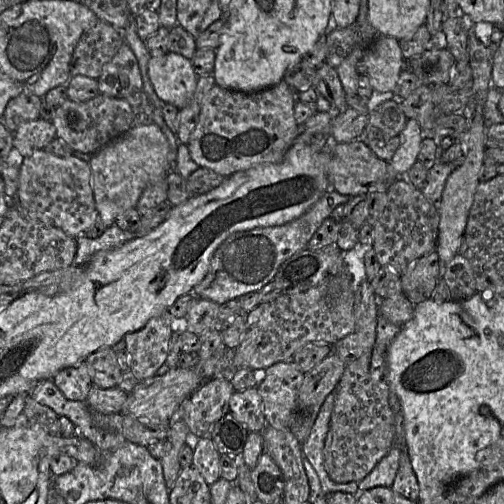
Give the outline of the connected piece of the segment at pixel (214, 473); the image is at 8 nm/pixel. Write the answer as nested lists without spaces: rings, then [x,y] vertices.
[[[203,436],[192,441],[192,466],[198,469],[210,486],[220,478],[220,453],[210,436]]]

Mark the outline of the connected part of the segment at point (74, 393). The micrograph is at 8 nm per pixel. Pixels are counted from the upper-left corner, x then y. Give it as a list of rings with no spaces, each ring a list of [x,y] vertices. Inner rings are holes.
[[[86,361],[60,370],[52,380],[67,399],[74,401],[86,401],[89,391],[93,387]]]

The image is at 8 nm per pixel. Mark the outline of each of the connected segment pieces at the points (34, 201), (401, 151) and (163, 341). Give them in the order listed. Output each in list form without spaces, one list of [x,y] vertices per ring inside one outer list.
[[[43,149],[30,156],[15,160],[19,167],[19,184],[16,203],[31,217],[63,230],[71,237],[85,235],[98,217],[91,186],[91,169],[72,155],[55,156]]]
[[[408,119],[405,128],[400,134],[400,144],[390,165],[394,170],[397,179],[404,177],[408,170],[417,161],[424,132],[415,119]]]
[[[168,312],[151,318],[140,330],[125,334],[130,371],[139,381],[153,377],[166,363],[172,334]]]

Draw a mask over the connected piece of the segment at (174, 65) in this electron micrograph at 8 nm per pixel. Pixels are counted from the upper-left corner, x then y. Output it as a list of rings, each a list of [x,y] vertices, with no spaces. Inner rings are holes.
[[[170,51],[160,57],[151,56],[148,75],[158,97],[178,109],[189,104],[199,78],[190,59]]]

